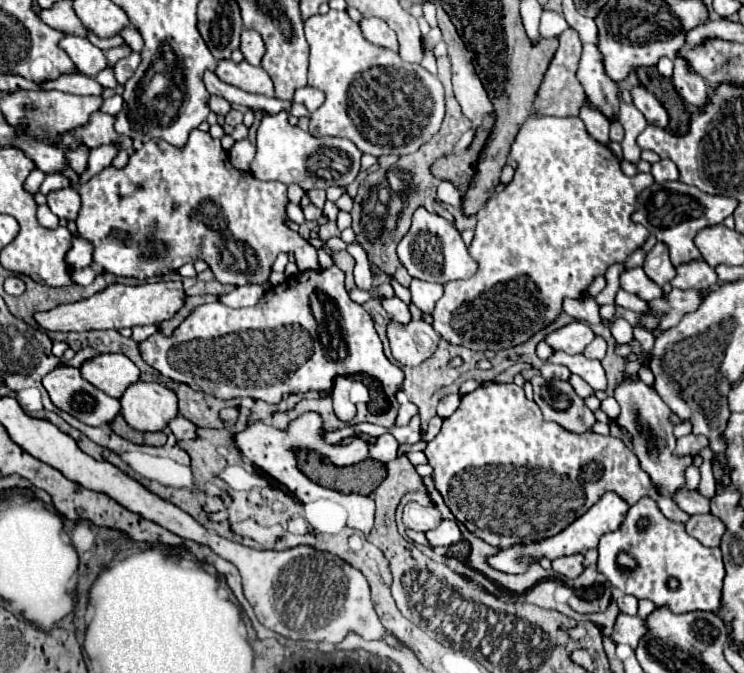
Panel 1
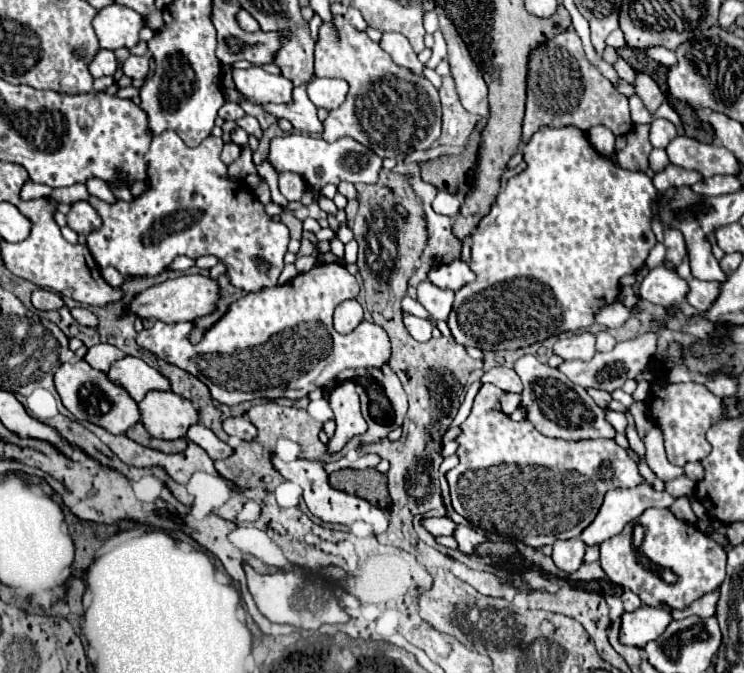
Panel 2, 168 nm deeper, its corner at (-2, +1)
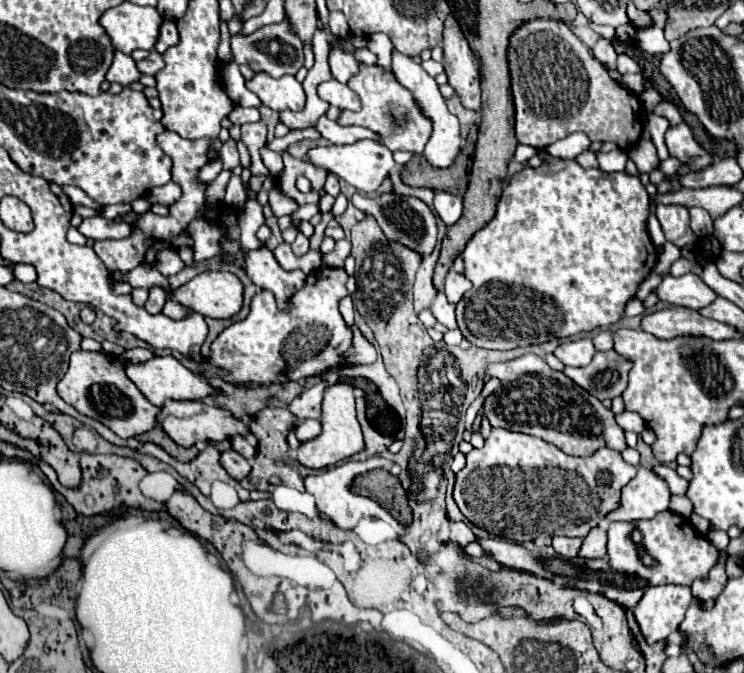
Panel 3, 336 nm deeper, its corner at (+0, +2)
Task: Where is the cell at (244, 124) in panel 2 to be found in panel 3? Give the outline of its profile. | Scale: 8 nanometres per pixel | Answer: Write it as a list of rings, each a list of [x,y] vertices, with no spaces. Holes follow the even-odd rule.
[[[253,122],[253,124],[243,124],[241,126],[241,140],[247,144],[249,154],[251,154],[251,170],[257,172],[265,172],[265,166],[261,162],[259,150],[265,146],[267,142],[267,126],[263,122]]]

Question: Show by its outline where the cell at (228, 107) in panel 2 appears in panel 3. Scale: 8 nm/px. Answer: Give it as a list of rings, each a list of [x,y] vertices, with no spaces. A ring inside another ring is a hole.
[[[235,106],[233,112],[227,116],[233,124],[241,126],[245,122],[257,122],[259,120],[259,110],[257,108],[243,108],[243,106]]]

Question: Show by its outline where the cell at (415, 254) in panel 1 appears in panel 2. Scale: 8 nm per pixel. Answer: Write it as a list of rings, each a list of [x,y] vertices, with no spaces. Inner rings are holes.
[[[455,259],[447,265],[439,265],[429,273],[429,281],[435,283],[441,289],[451,289],[459,291],[461,287],[469,285],[475,281],[475,273],[469,269],[469,265],[461,259]]]

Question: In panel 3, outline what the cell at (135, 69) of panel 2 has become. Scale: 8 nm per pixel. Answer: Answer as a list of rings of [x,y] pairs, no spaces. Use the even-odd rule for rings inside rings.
[[[151,50],[151,54],[149,54],[149,58],[145,58],[145,60],[141,60],[141,62],[137,62],[137,70],[141,72],[141,74],[157,74],[161,68],[163,68],[165,64],[163,64],[163,56],[161,54],[157,54],[155,50]]]

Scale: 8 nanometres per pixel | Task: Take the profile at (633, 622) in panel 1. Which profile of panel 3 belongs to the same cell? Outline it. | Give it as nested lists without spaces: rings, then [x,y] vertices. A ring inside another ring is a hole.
[[[651,586],[645,590],[637,608],[633,608],[641,634],[649,644],[665,640],[675,632],[691,604],[689,586]]]

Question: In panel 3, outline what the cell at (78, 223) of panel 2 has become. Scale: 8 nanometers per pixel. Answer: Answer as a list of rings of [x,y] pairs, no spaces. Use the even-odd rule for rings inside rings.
[[[101,216],[83,218],[83,222],[77,228],[85,238],[89,240],[107,240],[107,238],[123,238],[129,234],[129,224],[107,220]]]

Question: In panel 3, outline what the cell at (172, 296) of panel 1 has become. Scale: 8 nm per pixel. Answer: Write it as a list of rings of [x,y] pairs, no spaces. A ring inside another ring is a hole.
[[[209,270],[171,290],[169,298],[203,316],[231,318],[241,310],[243,284],[231,272]]]

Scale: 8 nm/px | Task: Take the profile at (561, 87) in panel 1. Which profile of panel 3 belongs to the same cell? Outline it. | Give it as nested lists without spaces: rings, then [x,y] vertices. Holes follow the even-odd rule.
[[[531,20],[531,22],[525,22],[513,36],[511,36],[511,46],[509,46],[509,70],[511,70],[511,90],[513,90],[513,100],[515,100],[515,134],[517,134],[517,140],[521,144],[527,144],[527,146],[535,146],[535,148],[543,148],[543,146],[549,146],[561,138],[565,138],[567,134],[573,134],[573,132],[585,132],[593,142],[599,140],[599,142],[615,142],[621,150],[631,150],[639,136],[641,136],[641,130],[643,128],[637,128],[639,126],[639,120],[643,116],[643,108],[641,108],[641,102],[639,98],[629,92],[629,90],[623,90],[619,88],[607,74],[605,66],[599,64],[595,58],[591,58],[589,54],[589,48],[573,34],[573,30],[565,24],[565,22],[559,22],[559,20]]]

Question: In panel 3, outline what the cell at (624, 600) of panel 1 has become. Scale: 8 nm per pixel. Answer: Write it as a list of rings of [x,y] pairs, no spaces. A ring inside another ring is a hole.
[[[639,588],[639,590],[623,590],[623,592],[619,594],[617,602],[619,602],[623,608],[635,608],[637,602],[641,600],[641,596],[643,596],[643,590],[641,590],[641,588]]]

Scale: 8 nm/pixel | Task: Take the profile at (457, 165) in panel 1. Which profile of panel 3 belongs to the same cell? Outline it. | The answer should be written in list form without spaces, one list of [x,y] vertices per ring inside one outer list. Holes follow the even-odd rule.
[[[467,144],[449,168],[433,168],[431,164],[425,164],[425,156],[415,154],[403,166],[403,180],[409,186],[425,186],[425,188],[455,192],[463,196],[469,184],[471,156],[473,156],[473,144]]]

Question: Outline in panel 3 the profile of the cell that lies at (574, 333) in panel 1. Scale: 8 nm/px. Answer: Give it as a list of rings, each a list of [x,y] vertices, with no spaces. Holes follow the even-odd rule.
[[[579,338],[579,340],[569,340],[557,346],[555,356],[565,364],[565,366],[587,366],[595,354],[595,346],[591,338]]]

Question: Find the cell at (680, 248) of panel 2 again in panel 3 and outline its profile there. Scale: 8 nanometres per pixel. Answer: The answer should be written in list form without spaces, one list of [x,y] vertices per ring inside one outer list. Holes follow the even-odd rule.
[[[657,206],[655,216],[659,218],[663,234],[671,244],[683,248],[685,244],[695,242],[697,236],[689,228],[689,210],[685,206]]]

